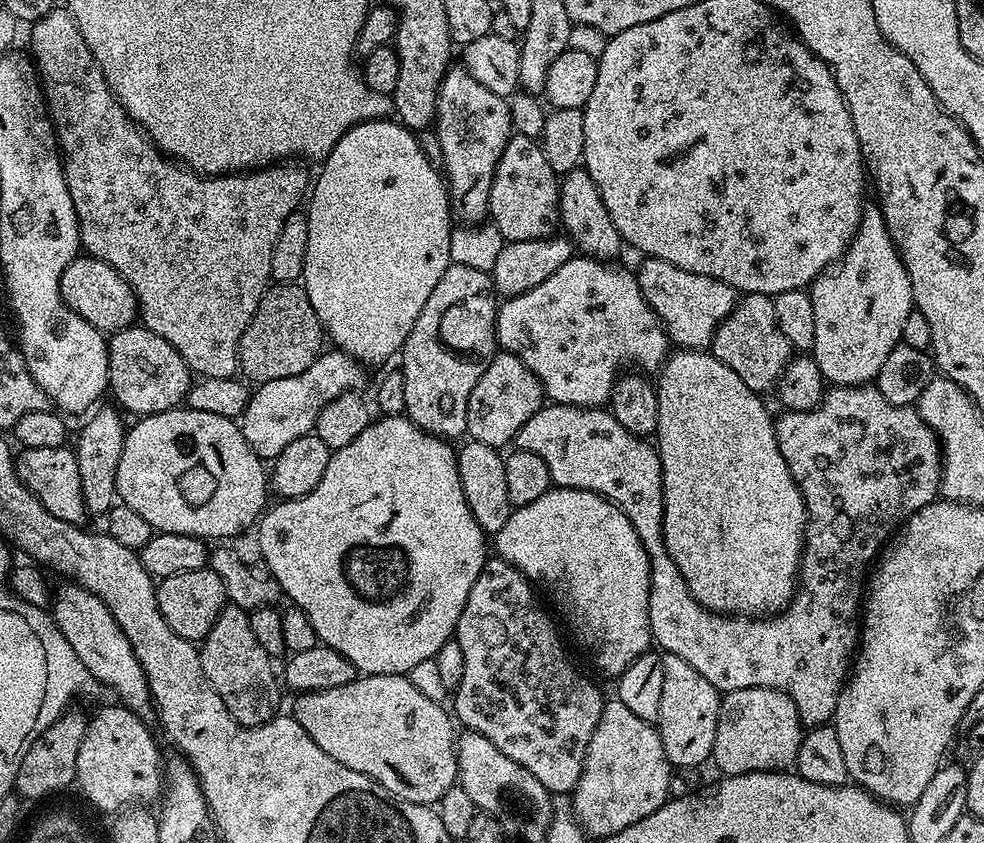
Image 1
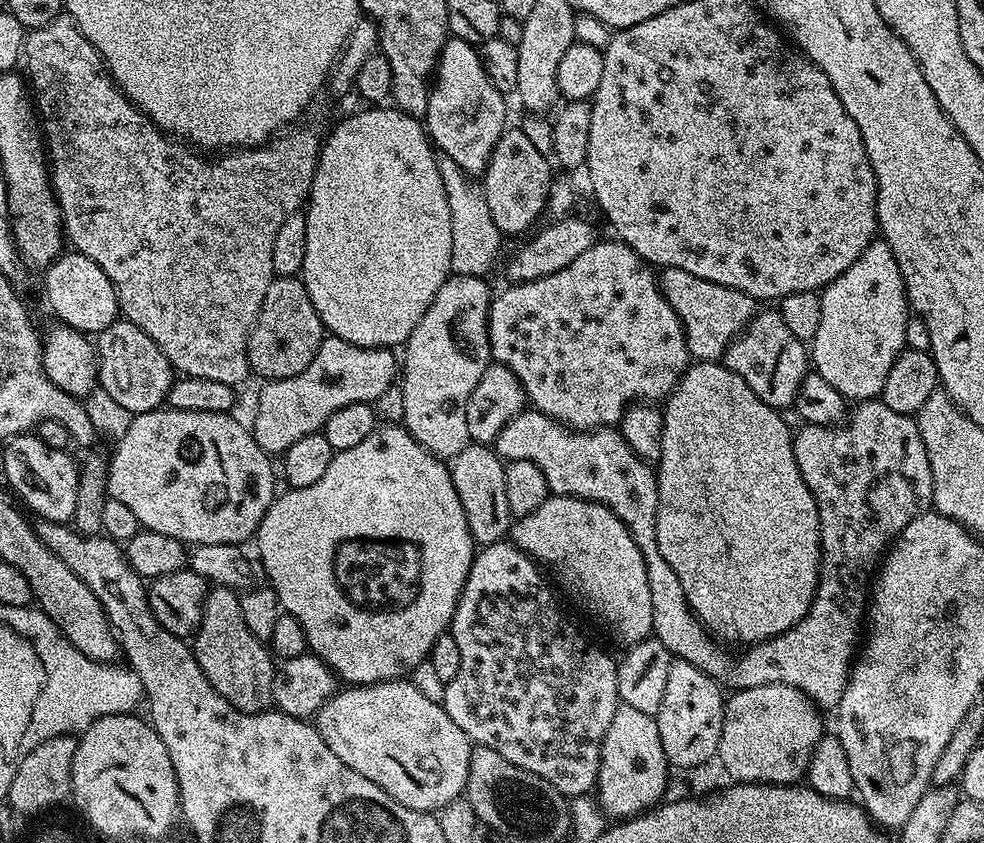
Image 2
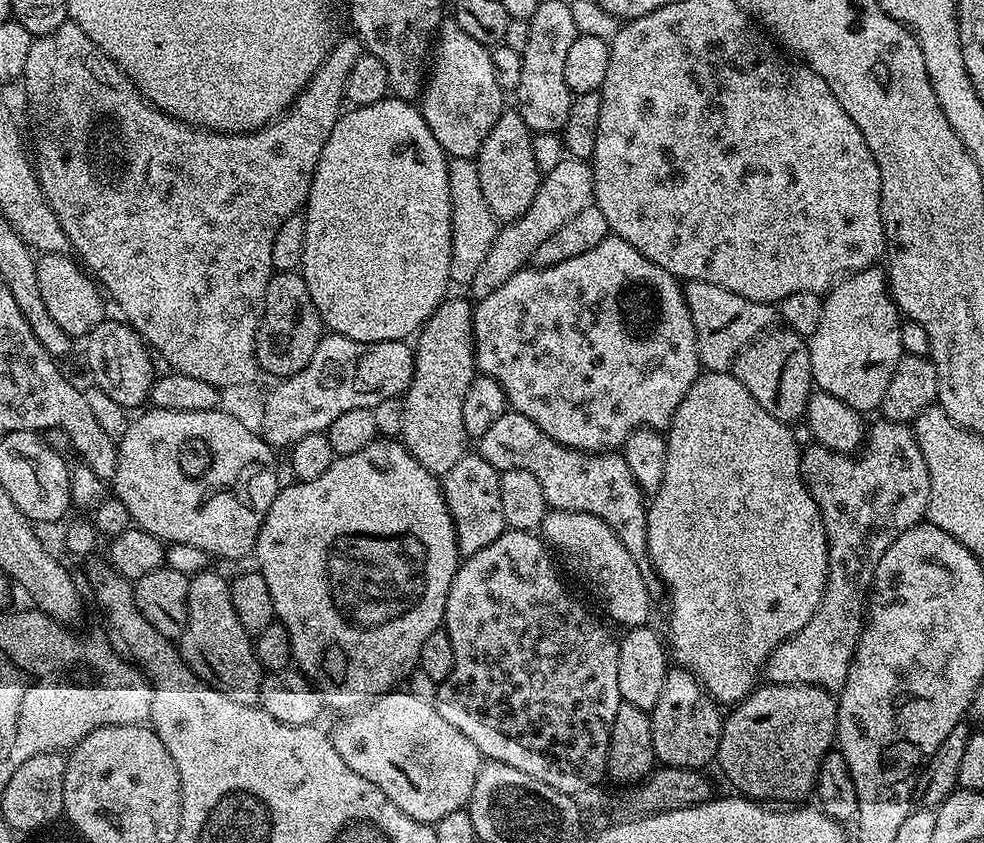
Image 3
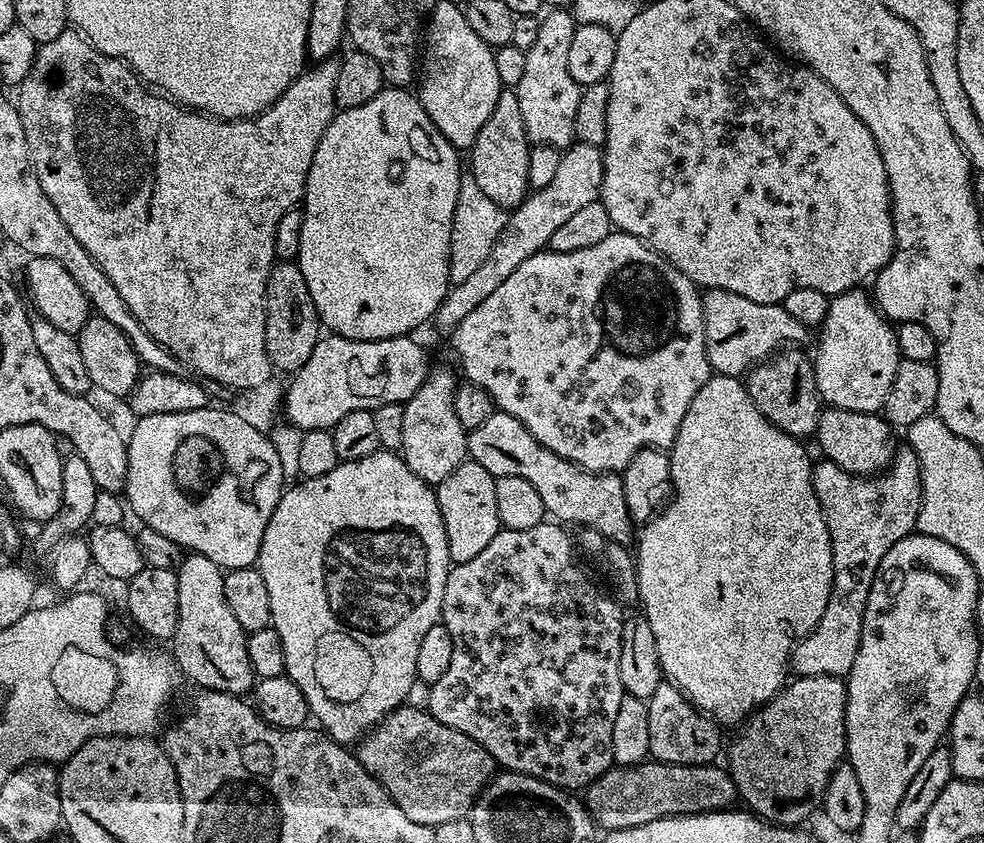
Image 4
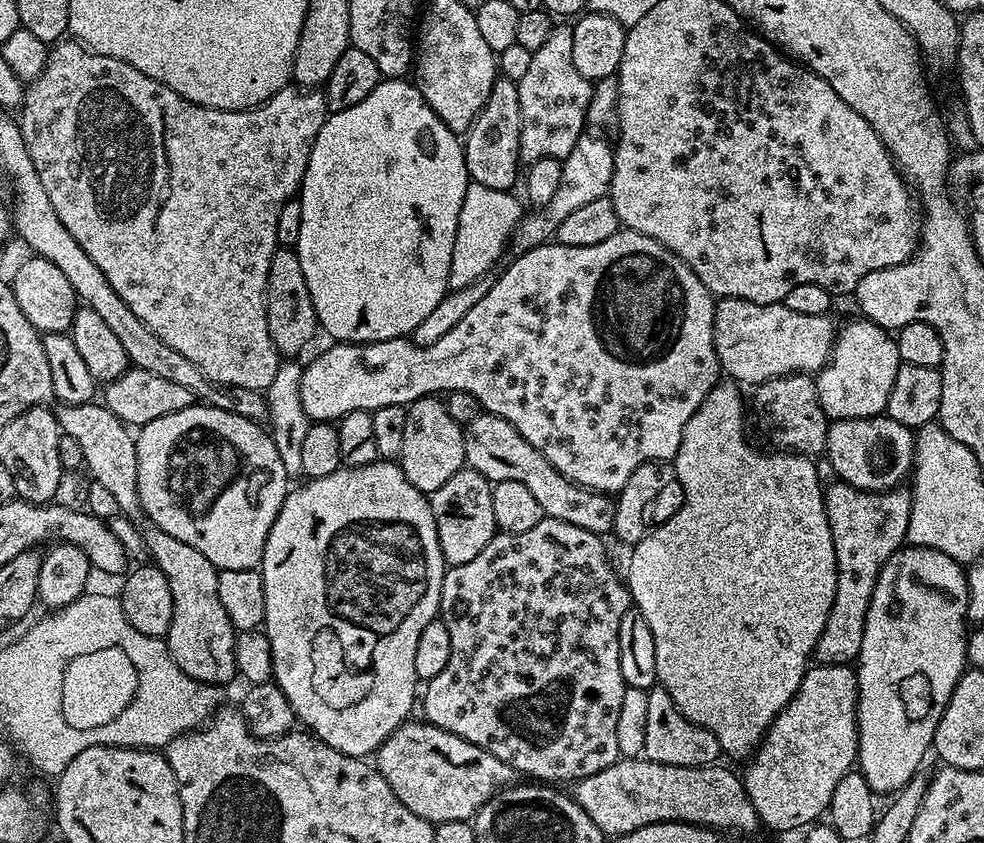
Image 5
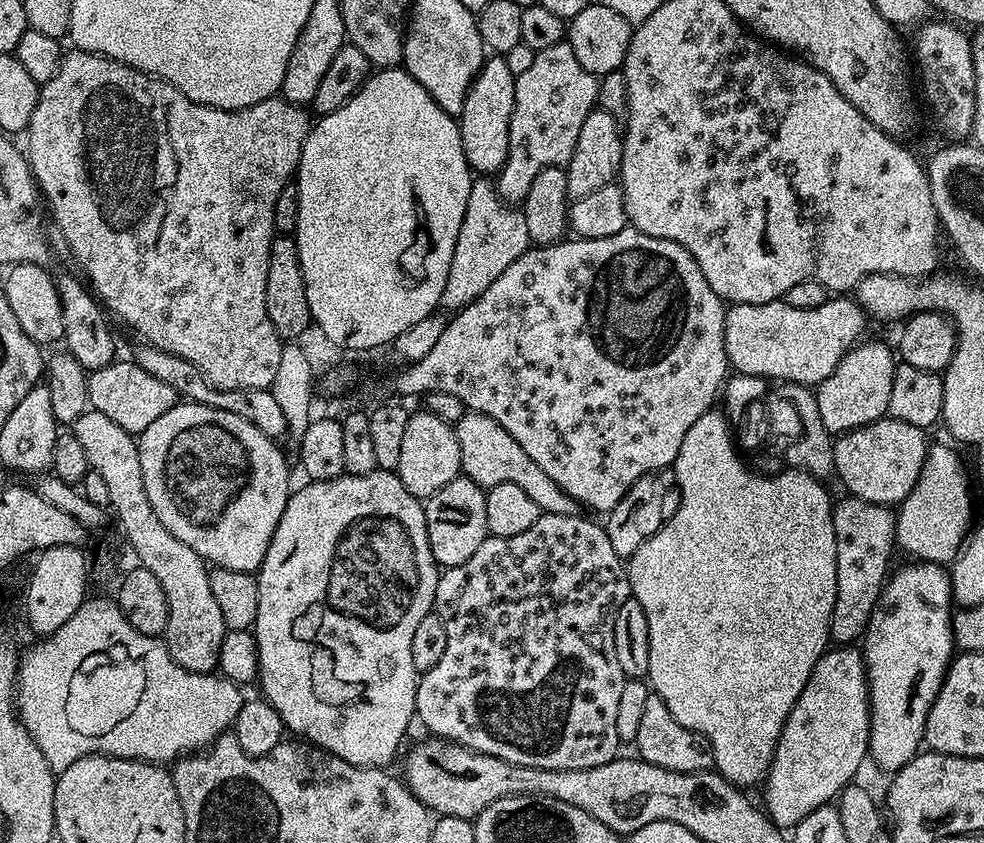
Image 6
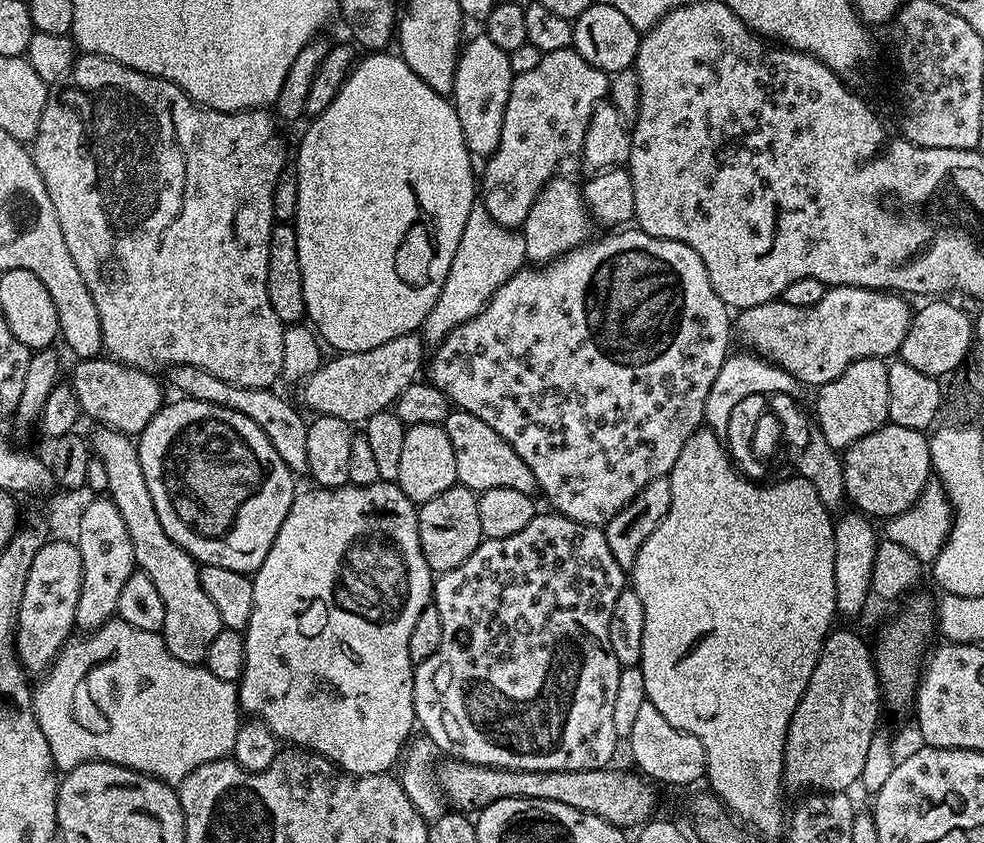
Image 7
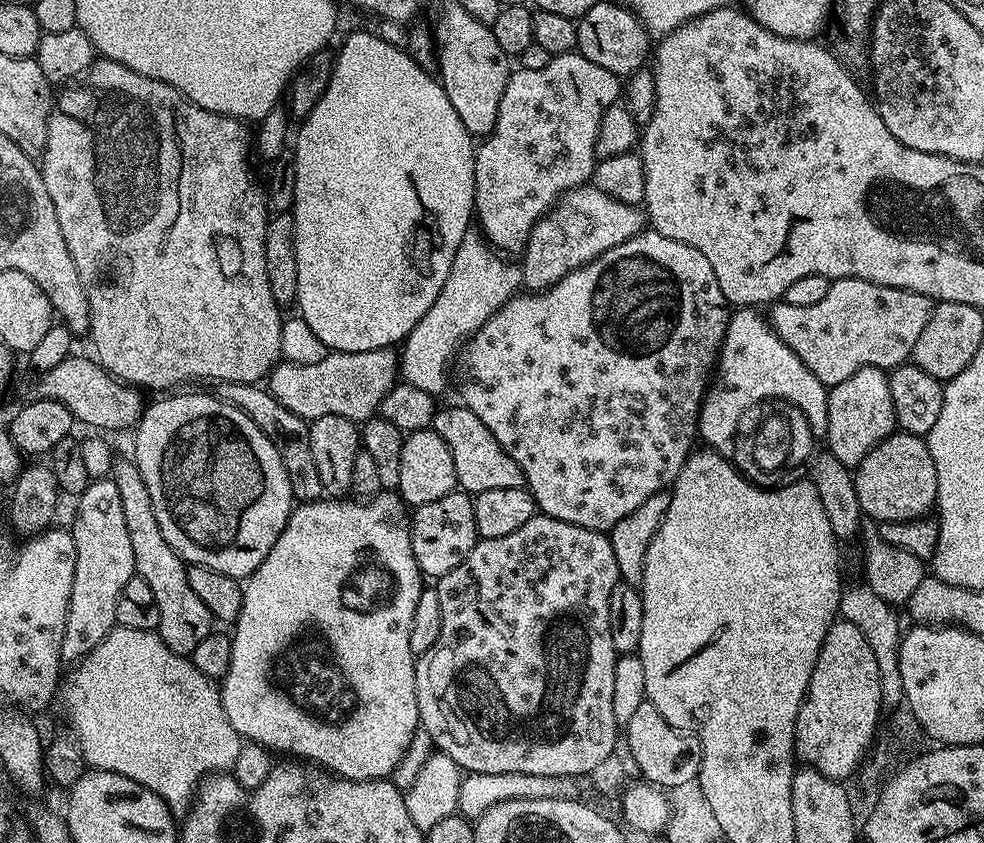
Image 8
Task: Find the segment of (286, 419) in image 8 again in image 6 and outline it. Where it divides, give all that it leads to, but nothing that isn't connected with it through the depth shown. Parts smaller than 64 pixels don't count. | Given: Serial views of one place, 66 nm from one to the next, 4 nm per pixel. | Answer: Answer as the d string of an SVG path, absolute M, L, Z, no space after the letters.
M141 343L139 347L136 356L134 355L134 363L142 366L146 374L154 374L154 378L167 382L176 391L181 401L238 414L238 418L246 418L250 426L258 426L262 434L266 434L271 440L277 442L283 441L284 435L286 437L289 435L290 425L286 422L286 414L282 414L282 406L278 406L271 388L243 388L242 390L219 388L204 377L202 370L198 370L194 362L186 362L186 358L178 358L166 350L155 348L153 344Z

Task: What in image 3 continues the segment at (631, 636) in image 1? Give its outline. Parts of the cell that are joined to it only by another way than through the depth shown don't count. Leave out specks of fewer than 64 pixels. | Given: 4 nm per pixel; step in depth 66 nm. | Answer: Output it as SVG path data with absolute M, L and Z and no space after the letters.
M552 510L544 518L542 535L545 544L555 549L561 561L564 559L578 575L588 579L593 594L608 611L607 619L613 625L621 624L621 629L627 630L643 628L649 623L648 615L651 614L653 605L648 599L646 582L634 563L634 558L630 558L630 550L622 546L618 534L614 534L614 530L610 530L610 526L602 522L602 518L574 510Z

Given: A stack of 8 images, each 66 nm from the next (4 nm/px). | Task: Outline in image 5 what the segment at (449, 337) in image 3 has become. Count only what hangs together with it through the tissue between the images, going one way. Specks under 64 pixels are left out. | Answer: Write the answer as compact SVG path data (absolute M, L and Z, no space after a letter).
M439 395L424 396L407 405L406 431L402 441L402 454L398 457L400 469L406 474L410 486L431 494L443 486L459 468L465 467L464 429L450 418L447 403Z

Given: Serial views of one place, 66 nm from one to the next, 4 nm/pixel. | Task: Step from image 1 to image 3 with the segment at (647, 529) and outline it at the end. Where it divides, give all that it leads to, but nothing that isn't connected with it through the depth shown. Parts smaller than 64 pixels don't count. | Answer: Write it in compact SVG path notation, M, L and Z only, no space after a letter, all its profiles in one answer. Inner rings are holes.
M505 410L501 416L494 418L494 422L490 422L490 430L479 436L478 444L480 456L500 473L527 470L529 474L534 474L542 486L542 494L546 494L549 509L558 512L574 510L602 518L602 522L606 522L606 526L618 534L622 546L630 550L630 558L634 558L646 582L649 601L656 602L659 596L661 599L665 595L666 589L652 565L650 546L646 542L649 510L646 494L638 486L623 454L616 450L583 452L567 448L534 426L526 414L511 410ZM883 418L877 420L873 428L871 425L867 429L866 439L857 456L847 452L832 452L817 443L813 443L812 448L803 449L800 469L804 475L804 483L822 514L822 522L828 535L828 581L814 618L810 618L810 622L806 622L806 626L802 626L798 634L779 644L769 654L762 672L773 684L813 684L819 688L827 688L833 694L839 693L846 682L846 674L852 665L852 656L864 628L868 593L872 590L872 579L878 562L882 554L890 550L900 533L921 523L928 515L930 474L926 470L926 458L922 458L922 450L918 450L916 436L907 424Z

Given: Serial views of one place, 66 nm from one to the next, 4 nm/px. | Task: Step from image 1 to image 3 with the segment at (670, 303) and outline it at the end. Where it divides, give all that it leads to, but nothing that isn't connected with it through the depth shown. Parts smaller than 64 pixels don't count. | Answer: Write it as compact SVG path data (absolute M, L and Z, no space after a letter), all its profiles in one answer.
M689 280L683 285L686 306L694 322L701 369L710 372L729 371L734 358L749 342L764 335L777 323L778 312L773 305L753 302L710 282Z

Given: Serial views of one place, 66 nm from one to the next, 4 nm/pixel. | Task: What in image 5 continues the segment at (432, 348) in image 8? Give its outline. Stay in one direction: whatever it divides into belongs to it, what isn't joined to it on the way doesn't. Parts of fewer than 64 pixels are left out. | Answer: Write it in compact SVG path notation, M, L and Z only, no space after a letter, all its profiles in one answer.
M469 183L466 198L462 198L462 210L458 213L458 234L454 234L454 254L450 258L448 275L449 289L465 288L481 280L503 258L504 248L506 252L512 233L526 215L521 197L512 195L511 191L490 190L490 186Z

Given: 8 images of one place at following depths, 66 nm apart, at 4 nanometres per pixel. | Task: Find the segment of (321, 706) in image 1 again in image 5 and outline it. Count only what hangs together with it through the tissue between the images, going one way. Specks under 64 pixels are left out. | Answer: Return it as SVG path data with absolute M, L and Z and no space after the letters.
M427 722L412 723L401 724L384 739L382 746L374 753L374 766L382 778L390 782L390 790L398 794L402 806L406 806L406 810L414 810L418 818L428 820L434 826L455 820L471 821L491 796L496 795L499 789L509 787L517 779L516 769L502 762L502 758L494 758L494 754L474 746L474 742L466 742L458 738L458 734L450 734Z

